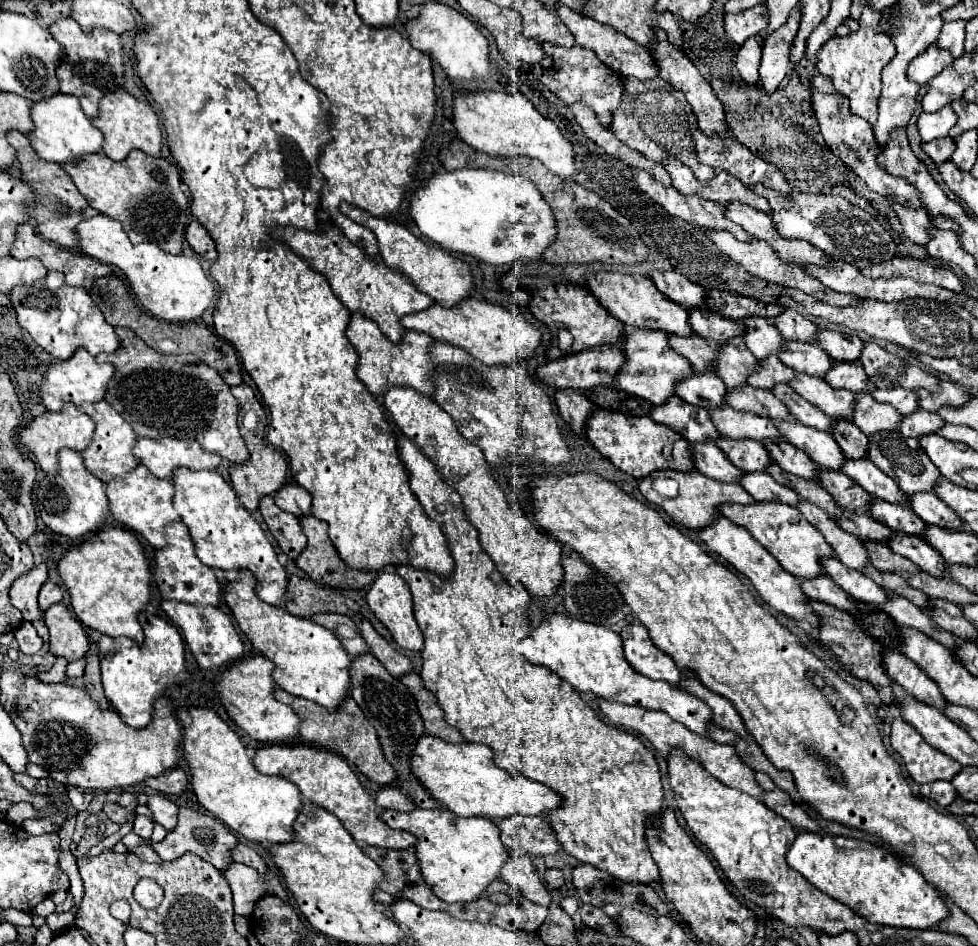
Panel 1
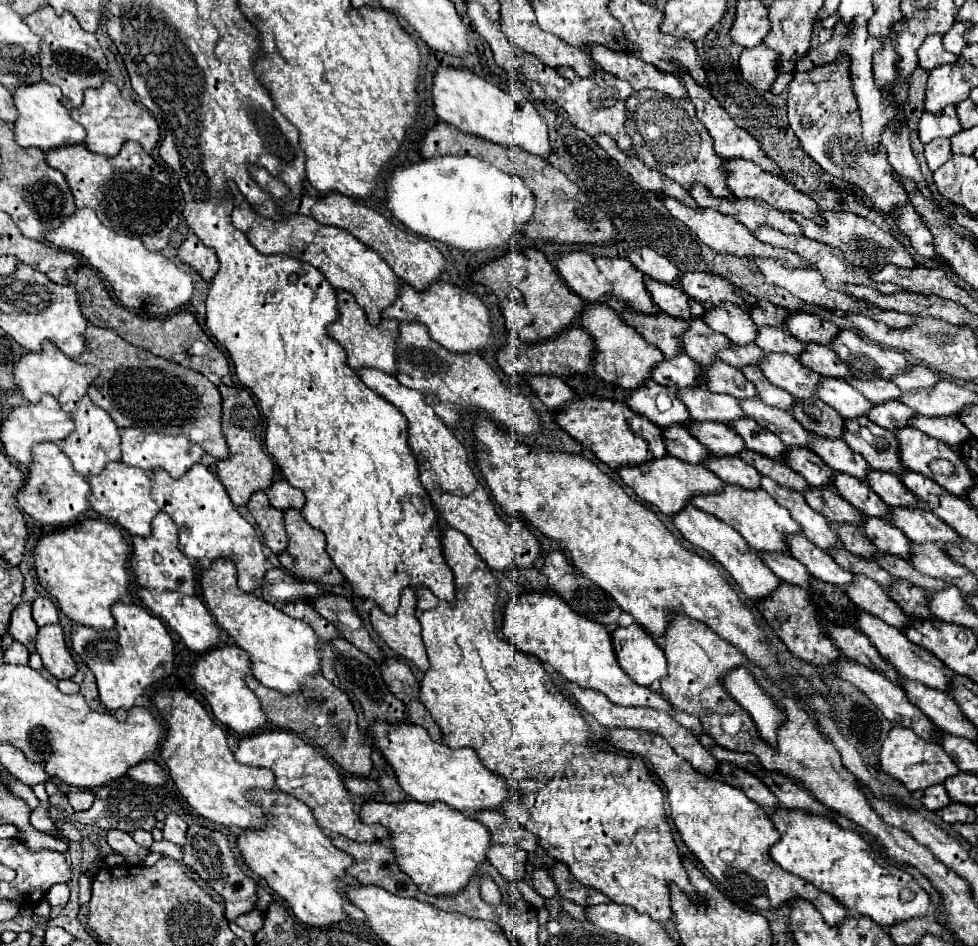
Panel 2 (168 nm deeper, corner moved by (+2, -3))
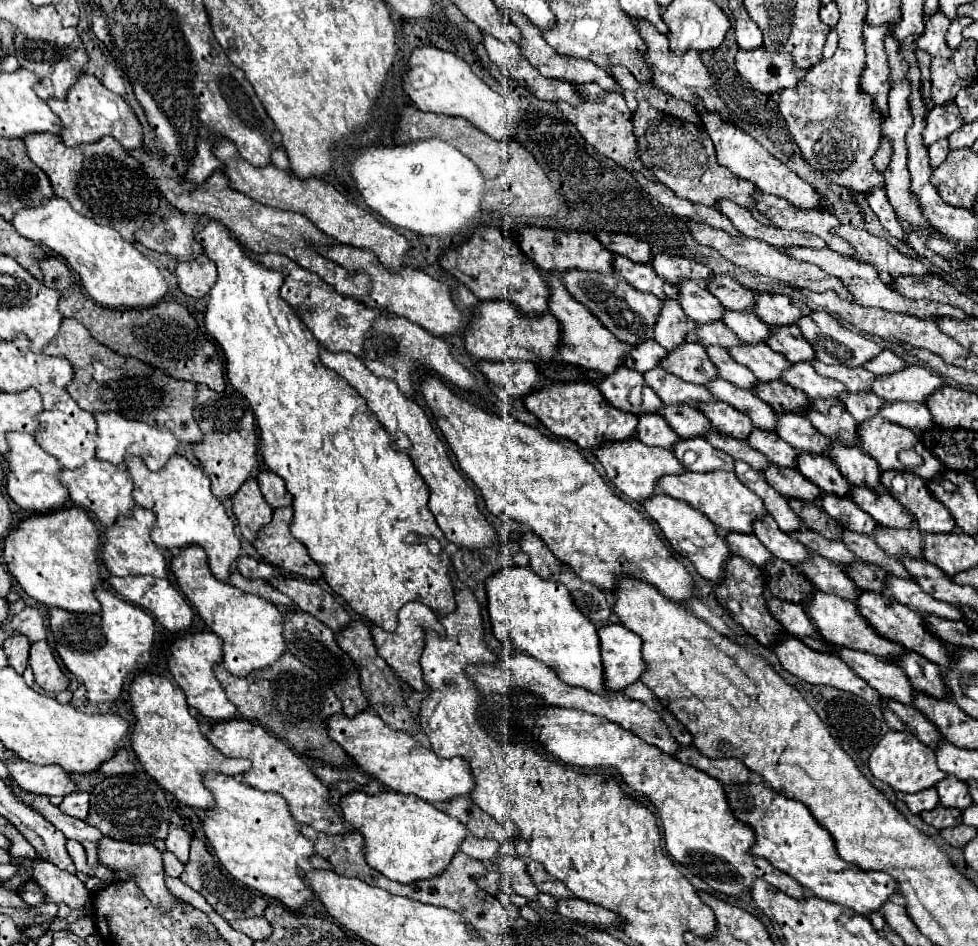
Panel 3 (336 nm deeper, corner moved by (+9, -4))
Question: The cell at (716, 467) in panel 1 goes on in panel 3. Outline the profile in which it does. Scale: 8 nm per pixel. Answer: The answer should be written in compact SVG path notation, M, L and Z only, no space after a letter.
M645 413L639 415L639 423L637 423L637 439L641 439L641 443L645 445L653 445L653 447L665 447L671 449L681 437L663 421L663 417L659 417L657 413Z

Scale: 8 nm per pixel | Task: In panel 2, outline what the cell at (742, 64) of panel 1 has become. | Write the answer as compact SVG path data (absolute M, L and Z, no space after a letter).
M760 44L758 48L744 48L740 54L742 78L758 90L768 90L778 76L778 58L778 52L766 48L764 44Z

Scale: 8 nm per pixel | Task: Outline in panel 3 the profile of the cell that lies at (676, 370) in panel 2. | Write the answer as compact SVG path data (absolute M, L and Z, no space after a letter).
M643 341L639 345L635 345L631 349L631 353L627 353L627 357L623 357L623 365L629 369L635 369L639 373L645 373L653 367L659 365L659 361L667 355L667 349L663 349L659 343L651 341Z

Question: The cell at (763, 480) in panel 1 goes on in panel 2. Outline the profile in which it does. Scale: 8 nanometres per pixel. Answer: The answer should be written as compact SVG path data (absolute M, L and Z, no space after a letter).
M714 456L712 460L706 460L704 464L726 484L740 486L744 490L758 490L760 488L762 476L756 472L756 468L742 462L738 456L732 456L732 458Z

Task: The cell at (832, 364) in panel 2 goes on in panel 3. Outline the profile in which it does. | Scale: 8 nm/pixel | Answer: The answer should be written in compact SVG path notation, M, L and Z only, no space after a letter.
M783 325L779 329L771 329L771 341L765 343L777 353L783 353L789 363L811 361L815 357L809 341L801 335L797 325Z

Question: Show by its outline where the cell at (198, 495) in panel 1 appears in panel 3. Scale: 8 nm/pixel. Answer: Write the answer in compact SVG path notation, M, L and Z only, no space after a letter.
M181 455L169 457L161 471L149 471L139 457L125 457L127 471L133 477L133 499L139 507L155 513L157 521L151 529L151 539L163 549L177 549L181 545L199 545L207 553L211 573L219 581L229 579L229 571L237 567L241 543L235 535L233 521L227 517L223 503L211 493L209 477Z

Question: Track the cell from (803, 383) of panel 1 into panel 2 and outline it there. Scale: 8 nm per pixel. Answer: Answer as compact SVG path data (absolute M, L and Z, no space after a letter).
M766 354L760 370L772 384L790 392L796 400L808 400L810 396L818 396L816 386L820 384L820 376L802 366L794 356Z

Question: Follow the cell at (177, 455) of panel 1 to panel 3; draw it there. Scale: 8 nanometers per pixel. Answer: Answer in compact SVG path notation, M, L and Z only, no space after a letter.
M111 411L111 413L93 413L93 417L97 421L97 437L95 437L95 443L97 443L95 457L97 459L121 465L125 453L131 453L131 455L139 455L151 471L159 471L167 463L167 459L177 453L177 443L179 441L163 429L151 427L143 421L131 421L131 419L123 417L121 413L115 413L115 411Z

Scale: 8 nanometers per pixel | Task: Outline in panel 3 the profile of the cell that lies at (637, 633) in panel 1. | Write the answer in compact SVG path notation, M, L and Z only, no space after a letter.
M605 625L599 629L603 681L607 691L619 691L635 683L645 671L641 657L641 639L623 625Z

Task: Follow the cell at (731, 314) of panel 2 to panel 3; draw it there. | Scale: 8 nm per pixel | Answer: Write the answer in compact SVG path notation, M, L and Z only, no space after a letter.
M691 279L679 281L679 305L697 323L711 323L719 321L723 317L725 307L719 303L719 299L701 283L695 283Z

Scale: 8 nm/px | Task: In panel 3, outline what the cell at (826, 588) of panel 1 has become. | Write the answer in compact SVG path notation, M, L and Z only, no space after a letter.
M725 533L723 535L727 547L731 549L733 555L745 557L747 561L755 563L757 567L763 567L773 555L761 545L761 541L757 541L755 535L749 533Z

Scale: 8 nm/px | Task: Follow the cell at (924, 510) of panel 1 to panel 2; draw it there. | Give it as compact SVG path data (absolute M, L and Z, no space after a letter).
M870 470L868 486L892 508L924 508L924 504L912 492L906 492L900 478L890 472Z

